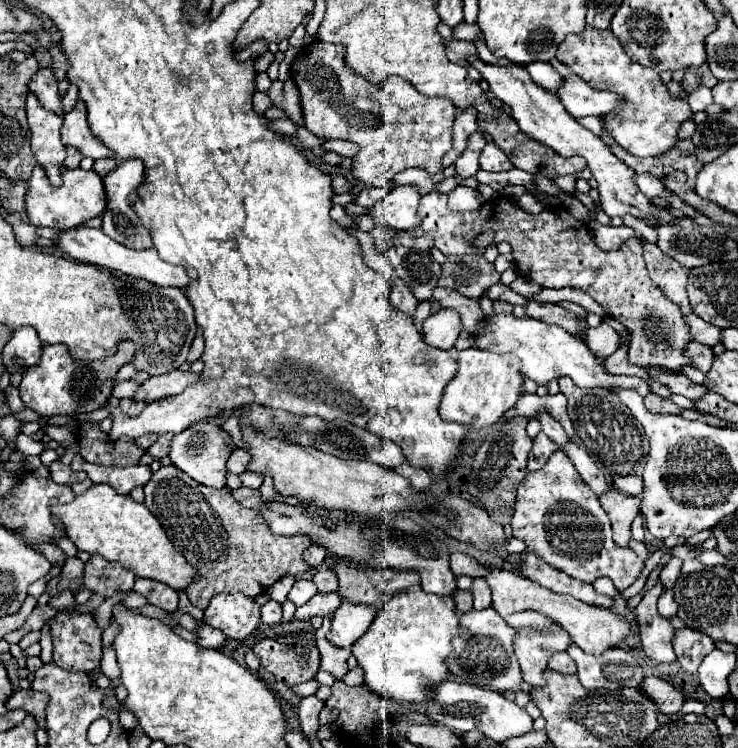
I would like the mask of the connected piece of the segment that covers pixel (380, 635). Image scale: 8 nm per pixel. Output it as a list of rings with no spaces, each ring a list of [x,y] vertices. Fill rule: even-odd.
[[[410,586],[408,590],[394,596],[382,610],[378,610],[372,626],[366,634],[354,642],[352,654],[358,666],[364,670],[366,686],[388,700],[398,702],[426,702],[432,700],[434,688],[450,678],[446,660],[452,652],[452,638],[460,636],[462,628],[456,616],[456,604],[450,596],[434,596],[424,592],[420,586]]]

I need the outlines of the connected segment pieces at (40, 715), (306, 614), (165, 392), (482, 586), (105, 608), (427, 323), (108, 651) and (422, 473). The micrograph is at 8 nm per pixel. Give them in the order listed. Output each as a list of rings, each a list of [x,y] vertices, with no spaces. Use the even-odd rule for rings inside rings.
[[[18,690],[14,692],[8,702],[6,702],[6,708],[8,710],[24,710],[32,716],[36,716],[36,722],[40,728],[46,728],[46,704],[48,704],[50,696],[42,694],[42,692],[36,692],[36,690]]]
[[[318,592],[310,604],[304,604],[296,610],[296,616],[294,620],[308,620],[308,618],[314,618],[314,616],[328,616],[332,614],[338,606],[342,604],[342,596],[340,592],[328,592],[328,594],[322,594]]]
[[[174,370],[174,372],[162,374],[162,376],[152,376],[138,386],[134,398],[154,402],[154,400],[164,398],[164,396],[180,394],[186,386],[194,384],[198,378],[200,378],[200,374],[182,372],[182,370]]]
[[[474,578],[472,596],[474,596],[474,608],[476,608],[476,610],[490,608],[490,588],[488,588],[488,584],[482,582],[480,578]]]
[[[120,593],[120,594],[114,594],[114,596],[111,596],[107,598],[95,611],[93,614],[94,620],[100,626],[100,629],[102,632],[108,627],[111,621],[111,615],[112,615],[112,608],[113,605],[120,603],[122,601],[122,598],[126,593]]]
[[[440,308],[430,314],[422,324],[422,334],[426,344],[442,350],[450,350],[462,330],[460,314],[452,308]]]
[[[112,646],[104,647],[100,661],[101,672],[110,680],[120,677],[121,671],[118,666],[115,651]]]
[[[404,464],[404,466],[394,468],[394,470],[396,470],[398,474],[402,474],[404,478],[408,478],[410,484],[412,484],[412,488],[418,490],[418,492],[426,490],[426,488],[432,484],[432,472],[430,472],[430,470],[414,468],[414,466],[410,466],[410,464]]]

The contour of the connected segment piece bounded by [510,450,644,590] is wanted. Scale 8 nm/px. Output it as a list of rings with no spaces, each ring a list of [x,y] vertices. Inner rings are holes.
[[[556,450],[540,470],[524,476],[516,492],[516,510],[510,526],[514,536],[526,544],[526,550],[582,582],[592,584],[596,578],[606,576],[618,590],[626,590],[644,570],[644,562],[632,548],[618,548],[614,544],[610,520],[598,496],[586,488],[562,450]]]

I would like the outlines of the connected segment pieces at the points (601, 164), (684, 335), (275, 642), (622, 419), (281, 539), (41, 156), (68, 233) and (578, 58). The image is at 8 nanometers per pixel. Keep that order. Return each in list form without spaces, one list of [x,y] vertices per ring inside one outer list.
[[[468,58],[470,64],[480,70],[480,74],[484,76],[484,80],[490,84],[490,92],[502,100],[506,106],[510,106],[510,116],[516,120],[516,124],[520,126],[520,130],[524,134],[528,134],[530,138],[546,144],[548,148],[552,148],[558,154],[564,156],[582,156],[586,160],[588,170],[592,172],[592,176],[596,178],[598,186],[598,194],[600,194],[600,208],[610,216],[626,216],[632,214],[636,218],[654,222],[656,226],[664,226],[664,224],[674,224],[678,218],[672,216],[668,210],[658,208],[650,202],[650,198],[646,194],[640,192],[636,180],[634,180],[634,170],[628,168],[624,162],[620,162],[610,146],[606,146],[600,136],[596,136],[594,132],[590,132],[588,128],[584,128],[582,124],[578,124],[574,120],[574,116],[570,116],[564,108],[562,102],[558,100],[556,94],[550,94],[548,90],[544,90],[542,86],[538,86],[530,74],[526,72],[526,68],[522,66],[492,66],[492,64],[484,64],[476,58]]]
[[[430,192],[420,200],[420,216],[422,224],[410,230],[390,227],[372,230],[377,250],[384,253],[398,245],[408,246],[410,250],[430,250],[436,246],[442,254],[484,254],[486,246],[506,240],[512,246],[522,276],[542,288],[580,288],[588,292],[608,316],[620,320],[630,332],[630,364],[668,372],[682,372],[686,366],[692,366],[692,360],[686,356],[686,344],[692,342],[690,328],[686,328],[678,304],[668,300],[650,280],[638,238],[628,238],[616,252],[602,252],[590,238],[586,242],[578,240],[584,224],[574,220],[566,210],[544,210],[532,216],[508,198],[490,200],[474,212],[452,212],[446,194]]]
[[[296,632],[276,638],[264,638],[254,644],[254,654],[276,680],[296,686],[316,676],[320,654],[314,632]]]
[[[566,376],[560,378],[558,384],[560,392],[568,398],[568,416],[586,450],[604,464],[604,468],[612,476],[614,488],[622,490],[624,494],[638,494],[642,490],[642,472],[646,456],[650,452],[650,442],[646,440],[646,432],[642,432],[638,420],[634,420],[632,412],[610,390],[578,388]]]
[[[170,464],[170,466],[162,466],[156,474],[152,474],[150,482],[144,486],[144,492],[146,492],[146,500],[144,500],[146,508],[158,518],[168,538],[172,540],[172,544],[184,554],[188,562],[196,566],[200,574],[200,580],[190,584],[186,594],[188,594],[188,600],[202,610],[208,606],[208,602],[216,594],[242,592],[252,598],[266,592],[278,578],[286,574],[296,576],[310,570],[308,564],[302,560],[302,552],[312,544],[310,538],[308,536],[274,536],[266,520],[260,518],[262,514],[254,508],[240,506],[234,500],[232,490],[226,486],[216,490],[204,484],[198,484],[196,480],[190,480],[190,476],[186,476],[180,468],[174,468],[174,464]]]
[[[28,94],[26,112],[28,112],[30,134],[32,134],[32,152],[38,164],[46,170],[48,180],[54,186],[60,186],[62,184],[60,168],[66,158],[66,148],[60,142],[62,116],[44,110],[34,94]]]
[[[88,226],[82,228],[72,228],[72,230],[64,230],[60,232],[60,236],[54,238],[54,244],[70,258],[78,260],[78,262],[88,262],[88,264],[98,264],[98,266],[106,266],[110,270],[118,270],[124,272],[128,276],[136,276],[136,278],[144,278],[152,284],[160,284],[160,286],[176,286],[176,288],[186,288],[186,284],[190,282],[186,270],[182,266],[172,266],[166,264],[164,260],[160,260],[156,248],[150,250],[130,250],[118,242],[114,242],[110,236],[106,236],[102,230],[94,230]]]
[[[586,28],[582,34],[572,34],[560,44],[556,58],[564,62],[572,72],[576,72],[582,80],[586,80],[590,86],[598,90],[610,90],[626,98],[626,106],[606,116],[604,128],[628,154],[638,158],[660,156],[662,152],[668,152],[670,148],[674,148],[674,144],[678,144],[678,130],[682,122],[692,118],[688,102],[672,98],[654,68],[646,68],[632,62],[622,50],[622,44],[612,34],[612,30]]]

